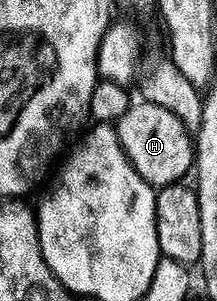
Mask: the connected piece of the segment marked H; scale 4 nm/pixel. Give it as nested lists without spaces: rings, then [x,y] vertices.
[[[136,100],[114,125],[130,164],[152,187],[179,182],[187,179],[187,174],[189,177],[194,166],[194,138],[174,112],[162,108],[162,104]]]

